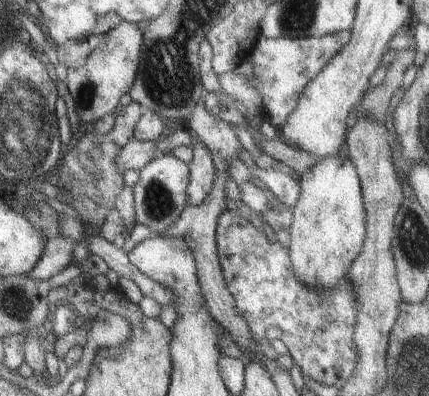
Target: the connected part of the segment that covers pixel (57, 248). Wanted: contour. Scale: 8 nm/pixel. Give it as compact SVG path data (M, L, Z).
M65 234L53 237L43 261L28 277L46 281L68 269L74 263L74 245L75 241Z

